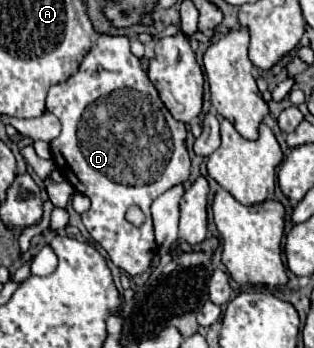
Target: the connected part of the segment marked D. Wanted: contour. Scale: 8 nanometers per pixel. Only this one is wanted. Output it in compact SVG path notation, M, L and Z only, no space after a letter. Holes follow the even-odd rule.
M100 33L94 49L88 51L78 73L74 73L74 77L68 77L58 85L52 85L46 97L46 111L56 115L62 123L60 135L50 141L54 163L58 171L74 185L74 189L84 193L92 201L90 209L82 213L82 223L86 225L90 237L96 243L100 243L100 247L108 253L112 263L132 277L144 273L158 251L150 217L152 201L164 191L168 191L172 185L188 181L190 175L186 125L176 121L160 101L158 91L148 79L148 71L144 67L146 63L148 57L138 59L136 55L132 55L128 37ZM130 207L142 209L146 219L140 227L132 225L126 219L126 211Z

